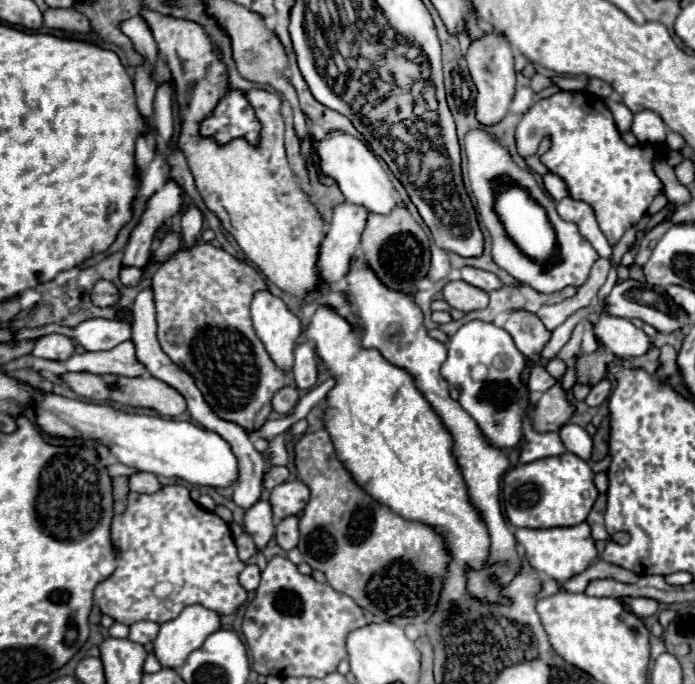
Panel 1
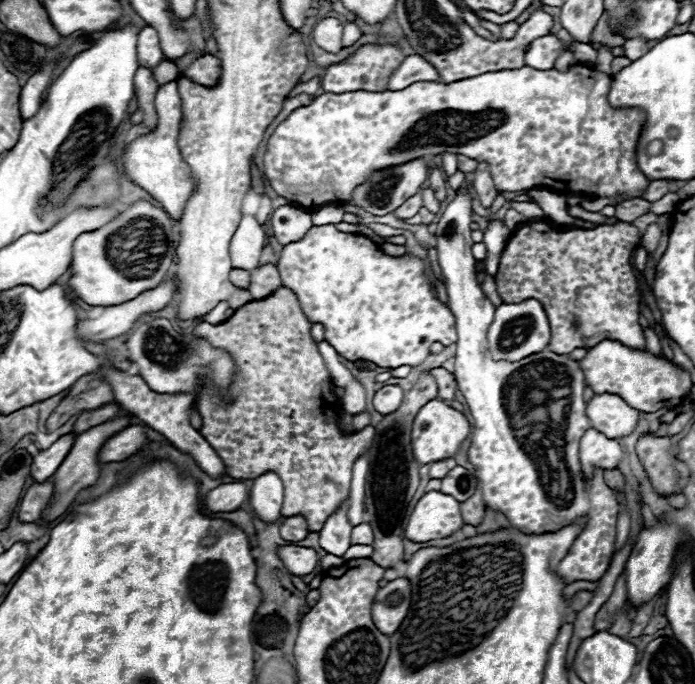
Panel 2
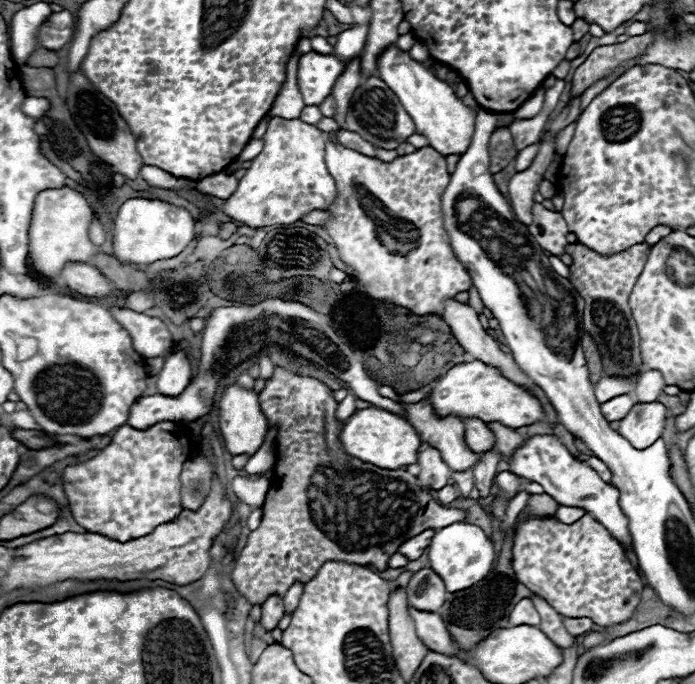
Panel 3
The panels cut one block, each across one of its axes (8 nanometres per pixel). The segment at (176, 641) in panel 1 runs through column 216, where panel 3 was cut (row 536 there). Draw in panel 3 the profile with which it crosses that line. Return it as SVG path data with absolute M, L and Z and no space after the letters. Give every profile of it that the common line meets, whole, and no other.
M532 436L530 440L524 442L522 448L516 450L514 458L508 462L510 462L510 470L514 474L540 484L544 488L544 492L550 494L562 506L584 508L604 528L608 528L608 532L612 532L612 536L620 544L630 546L632 538L628 532L628 520L618 506L618 490L612 484L606 484L590 466L576 460L556 436Z

